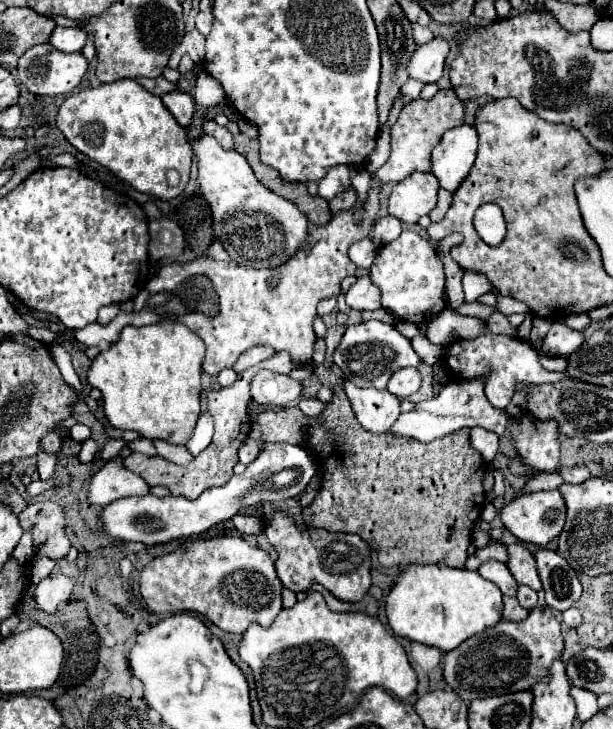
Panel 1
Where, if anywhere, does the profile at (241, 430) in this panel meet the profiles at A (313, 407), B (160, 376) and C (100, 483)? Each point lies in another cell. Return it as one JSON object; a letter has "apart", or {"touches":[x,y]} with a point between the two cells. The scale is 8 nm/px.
{"A":"apart","B":{"touches":[202,400]},"C":{"touches":[137,475]}}

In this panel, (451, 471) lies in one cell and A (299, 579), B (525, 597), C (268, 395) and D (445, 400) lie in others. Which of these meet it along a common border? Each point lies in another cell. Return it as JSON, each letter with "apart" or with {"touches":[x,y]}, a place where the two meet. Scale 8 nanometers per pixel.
{"A":{"touches":[345,532]},"B":"apart","C":{"touches":[280,408]},"D":{"touches":[430,441]}}

